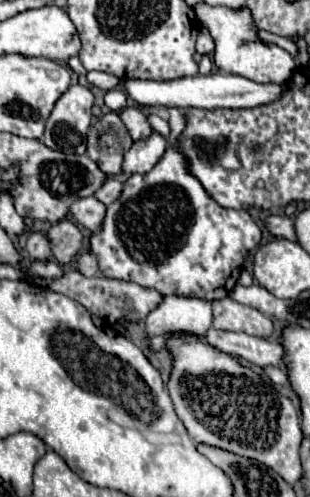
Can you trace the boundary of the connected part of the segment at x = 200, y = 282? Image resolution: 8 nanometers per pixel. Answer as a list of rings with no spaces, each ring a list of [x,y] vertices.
[[[168,108],[170,112],[170,128],[172,128],[172,134],[170,134],[170,144],[168,144],[168,150],[164,154],[164,158],[148,172],[148,174],[132,174],[126,182],[124,182],[124,190],[120,194],[120,198],[116,202],[112,202],[106,210],[106,216],[104,216],[104,222],[102,222],[102,228],[98,232],[94,232],[90,236],[90,248],[92,252],[98,256],[98,264],[100,264],[100,272],[106,276],[106,278],[118,278],[118,280],[130,280],[134,284],[140,284],[144,288],[154,288],[156,292],[160,292],[162,296],[194,296],[194,298],[202,298],[202,300],[218,300],[218,298],[224,298],[230,294],[230,290],[236,286],[238,282],[238,276],[240,276],[240,268],[242,268],[242,258],[248,250],[252,248],[258,248],[260,240],[262,240],[262,230],[260,226],[252,220],[252,216],[248,214],[248,210],[232,210],[232,208],[224,208],[220,206],[206,190],[204,186],[200,184],[200,180],[190,172],[190,164],[188,164],[188,158],[186,154],[182,152],[182,148],[178,146],[178,138],[182,136],[184,128],[186,128],[186,116],[180,108]]]

